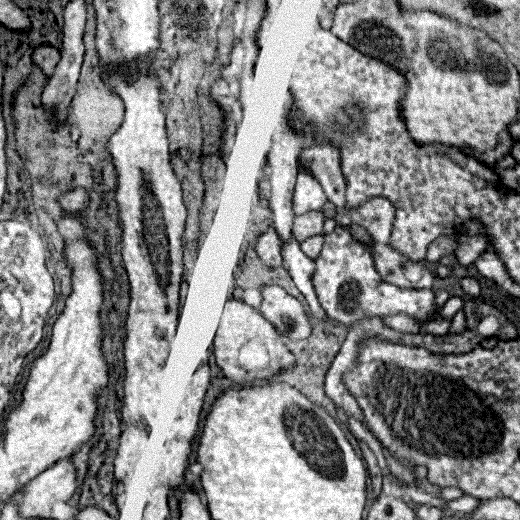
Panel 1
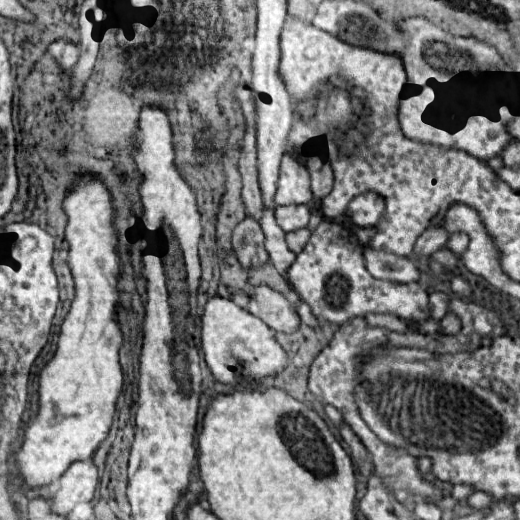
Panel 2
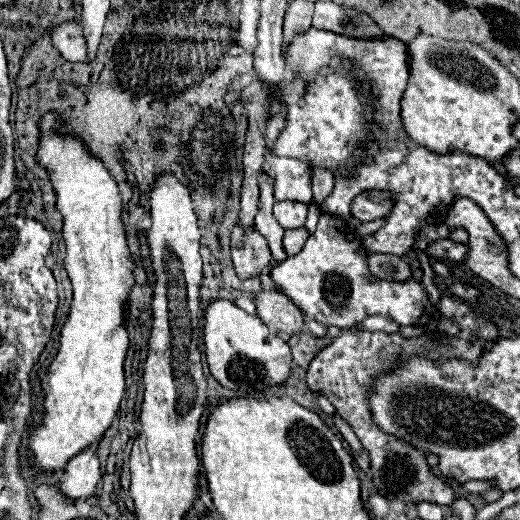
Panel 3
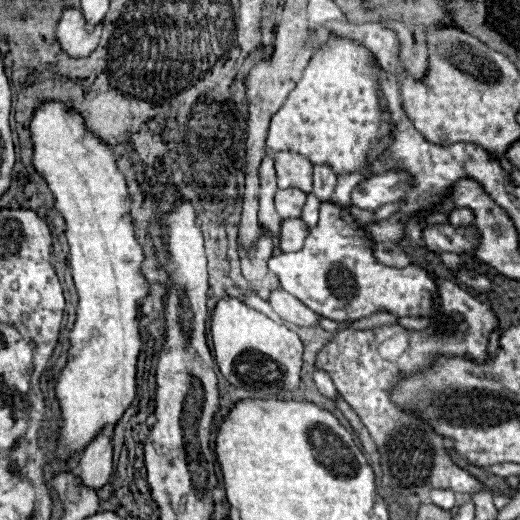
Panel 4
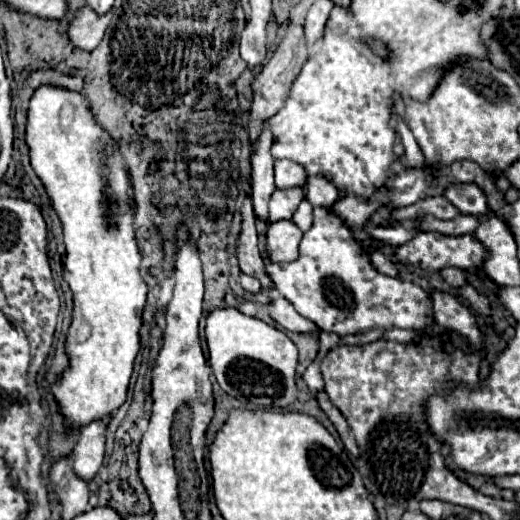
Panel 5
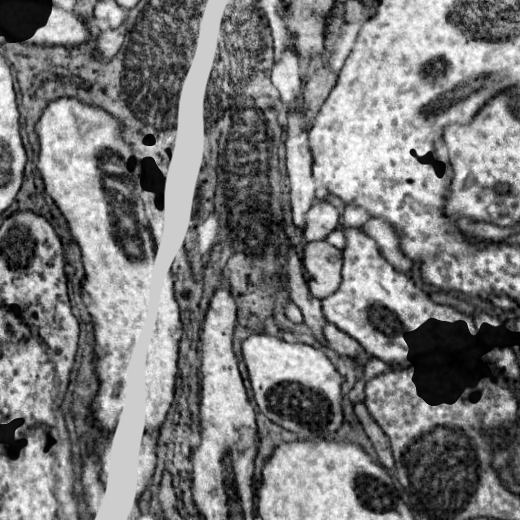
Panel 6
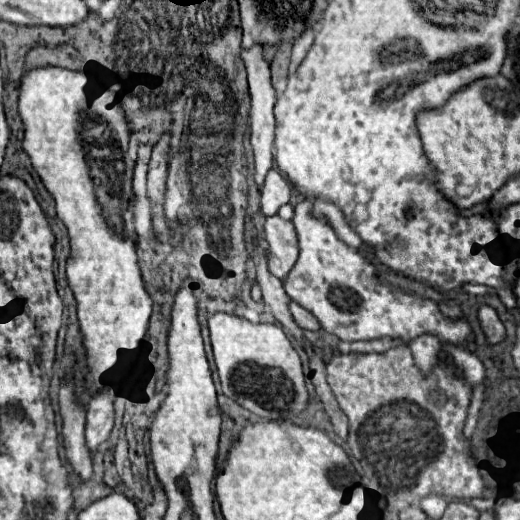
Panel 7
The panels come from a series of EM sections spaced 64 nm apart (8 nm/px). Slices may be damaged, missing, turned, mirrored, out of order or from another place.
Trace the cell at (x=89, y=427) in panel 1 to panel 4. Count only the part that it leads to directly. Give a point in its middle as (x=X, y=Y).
(x=105, y=259)

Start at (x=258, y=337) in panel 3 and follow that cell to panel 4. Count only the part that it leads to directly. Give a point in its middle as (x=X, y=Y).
(x=254, y=353)

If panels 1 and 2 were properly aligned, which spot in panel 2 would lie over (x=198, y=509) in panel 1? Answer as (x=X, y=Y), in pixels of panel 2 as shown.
(x=196, y=508)

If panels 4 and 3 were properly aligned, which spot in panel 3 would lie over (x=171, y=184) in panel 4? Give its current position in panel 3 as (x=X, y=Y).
(x=169, y=187)

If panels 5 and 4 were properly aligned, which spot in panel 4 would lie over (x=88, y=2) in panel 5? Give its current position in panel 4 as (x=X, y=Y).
(x=84, y=1)

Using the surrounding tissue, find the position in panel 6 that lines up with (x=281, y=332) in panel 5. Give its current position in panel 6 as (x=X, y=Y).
(x=324, y=355)

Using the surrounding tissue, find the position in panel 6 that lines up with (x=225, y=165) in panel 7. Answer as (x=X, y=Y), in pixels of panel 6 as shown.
(x=264, y=190)

